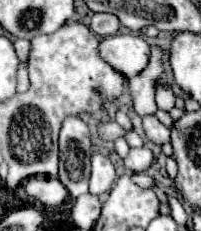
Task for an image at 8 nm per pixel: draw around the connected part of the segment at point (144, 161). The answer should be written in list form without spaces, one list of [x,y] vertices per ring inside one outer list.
[[[146,147],[140,149],[130,149],[130,153],[124,157],[124,167],[132,173],[142,173],[152,165],[152,153]]]

